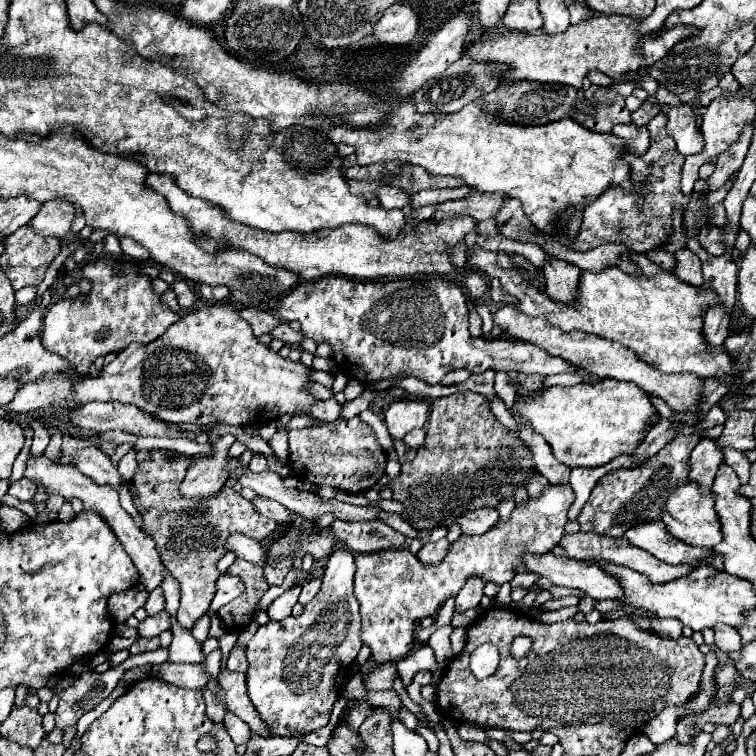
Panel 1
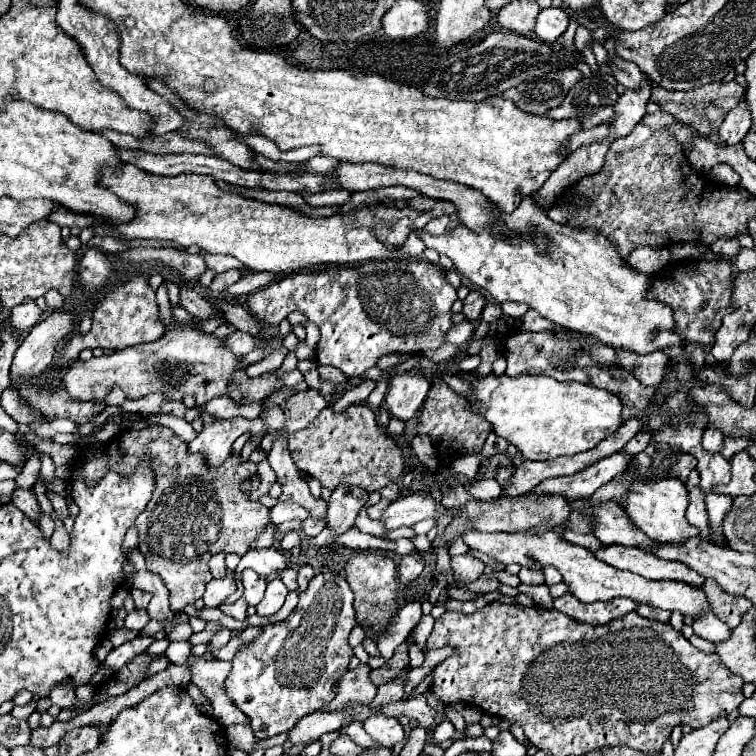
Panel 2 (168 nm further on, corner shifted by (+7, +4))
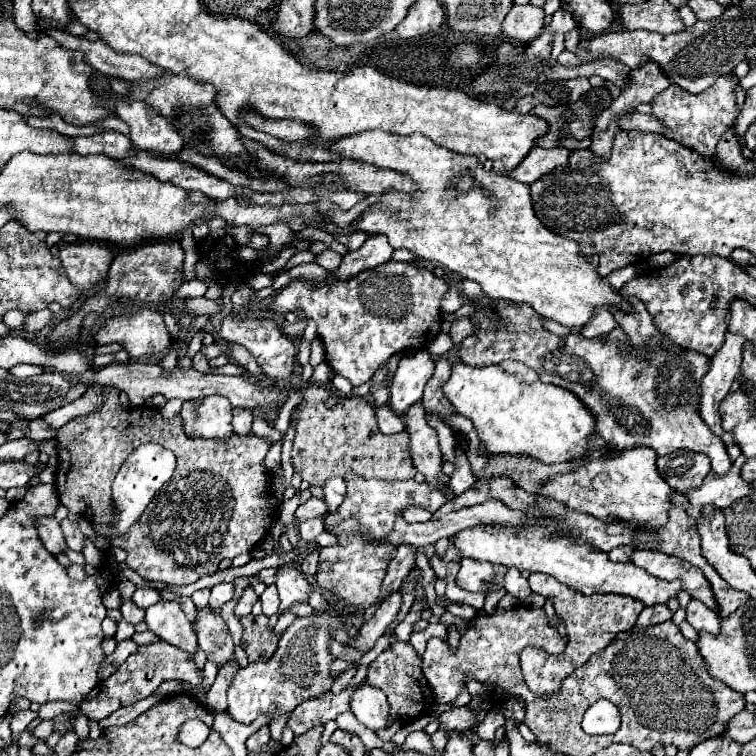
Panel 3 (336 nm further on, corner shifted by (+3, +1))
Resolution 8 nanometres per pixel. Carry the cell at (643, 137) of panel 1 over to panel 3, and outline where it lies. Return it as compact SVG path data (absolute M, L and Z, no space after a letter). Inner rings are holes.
M537 147L535 153L531 153L513 173L507 173L509 177L523 181L523 183L533 183L539 177L555 171L557 167L563 167L569 161L571 151L565 147L555 147L555 149L543 149Z

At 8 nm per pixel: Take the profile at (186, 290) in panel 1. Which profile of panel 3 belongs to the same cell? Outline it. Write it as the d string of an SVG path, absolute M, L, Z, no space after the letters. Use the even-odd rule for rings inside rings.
M227 315L221 319L219 337L225 341L231 341L231 343L239 343L247 351L251 351L267 377L277 379L277 381L289 381L293 367L295 367L293 355L297 355L297 351L293 349L295 343L291 343L291 339L277 329L275 321L269 321L269 319L245 319L245 321L241 321L233 315Z

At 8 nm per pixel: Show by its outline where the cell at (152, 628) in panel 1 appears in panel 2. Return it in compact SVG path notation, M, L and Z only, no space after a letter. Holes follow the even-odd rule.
M131 610L125 618L125 626L131 628L131 630L143 630L145 624L149 622L149 616L147 616L147 610Z

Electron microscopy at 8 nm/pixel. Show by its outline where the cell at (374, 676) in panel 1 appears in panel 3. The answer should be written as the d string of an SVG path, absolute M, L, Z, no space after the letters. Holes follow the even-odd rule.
M361 683L355 685L355 687L347 687L347 689L343 689L341 693L331 693L331 691L327 691L327 695L321 695L319 699L309 699L307 703L299 703L299 707L295 707L295 711L291 713L291 717L289 717L289 721L287 721L287 727L289 727L295 735L303 735L303 733L307 733L311 727L315 727L315 725L325 725L327 721L335 719L337 715L351 711L351 709L349 709L351 695L353 695L353 691L357 691L359 687L361 687Z

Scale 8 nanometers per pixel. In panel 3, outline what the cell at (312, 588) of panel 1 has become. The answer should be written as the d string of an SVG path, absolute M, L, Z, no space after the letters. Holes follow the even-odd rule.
M311 551L309 555L305 555L303 561L301 561L301 573L305 577L313 577L317 573L317 561L319 561L319 553L317 551Z

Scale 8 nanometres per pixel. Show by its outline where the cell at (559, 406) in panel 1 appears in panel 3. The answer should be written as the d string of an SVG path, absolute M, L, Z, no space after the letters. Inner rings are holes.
M511 361L475 369L457 363L443 389L455 411L473 421L481 443L493 455L521 455L545 465L565 463L583 457L591 437L597 433L595 415L583 407L579 397L563 387L543 383L523 363Z

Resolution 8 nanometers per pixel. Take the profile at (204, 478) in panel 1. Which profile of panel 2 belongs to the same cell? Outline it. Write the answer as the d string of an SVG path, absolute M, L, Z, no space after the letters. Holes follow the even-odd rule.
M233 418L233 420L215 420L211 424L203 424L201 432L197 432L195 440L189 442L189 452L201 452L207 458L209 466L219 466L223 460L231 454L233 442L245 432L245 430L263 430L263 420L245 420L245 418Z

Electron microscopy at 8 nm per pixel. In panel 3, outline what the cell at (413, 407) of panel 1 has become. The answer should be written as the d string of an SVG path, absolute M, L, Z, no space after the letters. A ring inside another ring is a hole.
M419 351L413 357L403 357L389 385L389 407L397 415L405 415L411 405L423 399L425 383L433 375L433 361L427 351Z

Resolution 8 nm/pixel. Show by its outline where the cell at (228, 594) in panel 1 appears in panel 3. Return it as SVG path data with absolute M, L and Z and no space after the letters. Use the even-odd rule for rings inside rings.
M219 583L211 589L211 599L209 599L209 607L211 609L219 609L223 603L231 601L233 599L233 593L235 593L235 587L233 583Z

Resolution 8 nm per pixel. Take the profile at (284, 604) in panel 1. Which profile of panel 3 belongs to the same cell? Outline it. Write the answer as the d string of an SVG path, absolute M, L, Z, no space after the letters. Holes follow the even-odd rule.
M269 585L269 587L263 591L261 603L263 603L263 613L265 613L267 617L279 613L279 595L277 595L277 587L275 587L275 585Z

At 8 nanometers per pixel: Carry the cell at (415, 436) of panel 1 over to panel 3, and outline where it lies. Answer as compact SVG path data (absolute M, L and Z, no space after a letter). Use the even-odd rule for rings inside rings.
M385 405L385 407L375 409L375 415L377 415L379 429L381 429L383 433L387 433L387 435L391 435L391 433L399 433L399 431L403 431L403 429L405 429L405 425L403 425L401 417L399 417L399 415L395 415L387 405Z

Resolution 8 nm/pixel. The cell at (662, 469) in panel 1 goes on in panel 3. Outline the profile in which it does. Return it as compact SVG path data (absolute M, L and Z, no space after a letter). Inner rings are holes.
M675 451L657 457L657 471L677 493L689 493L703 483L711 471L711 465L703 453Z

